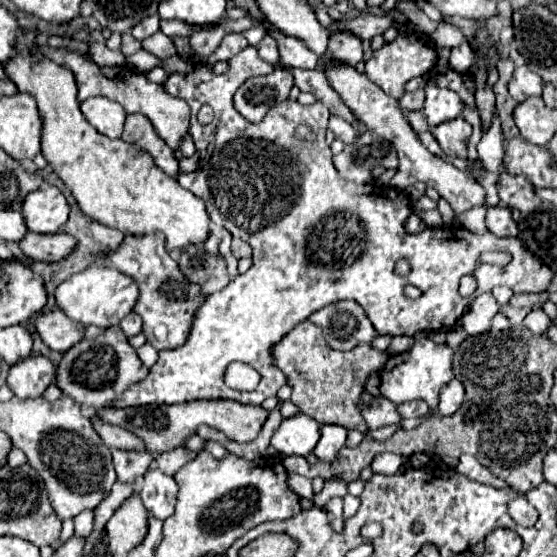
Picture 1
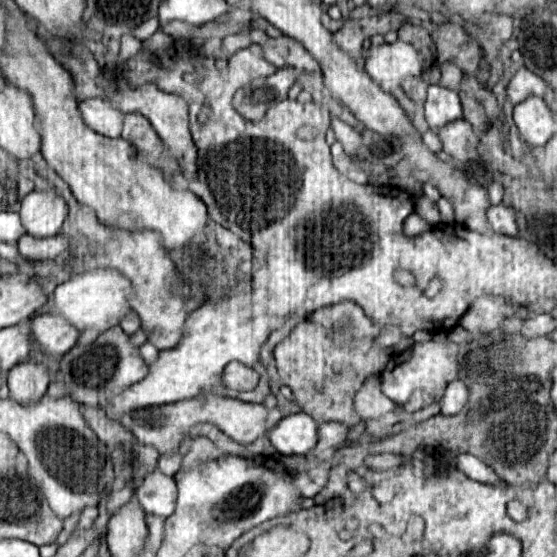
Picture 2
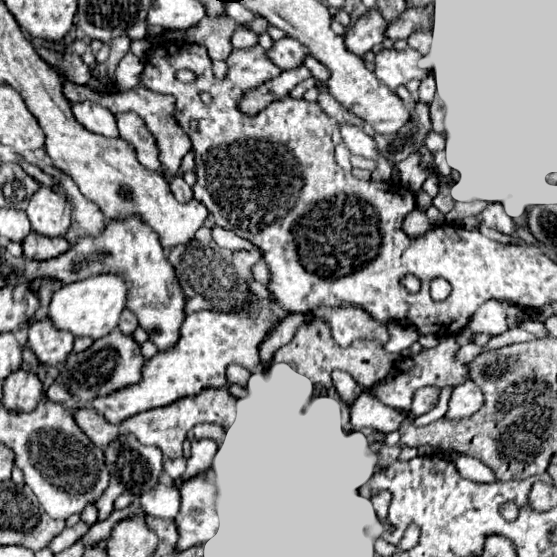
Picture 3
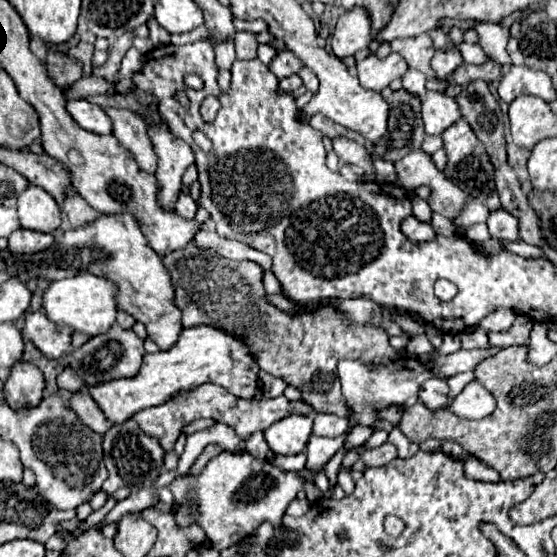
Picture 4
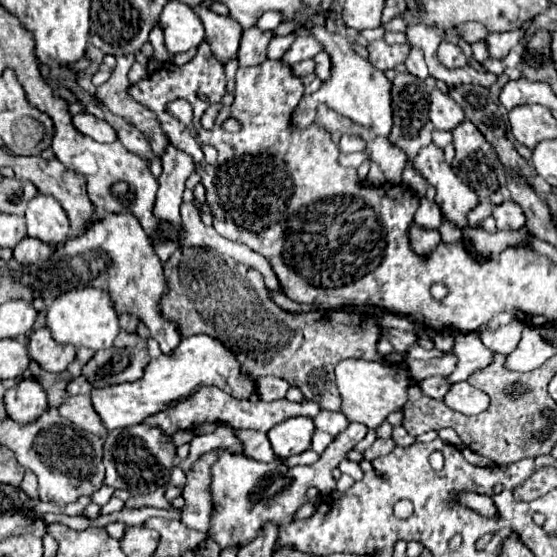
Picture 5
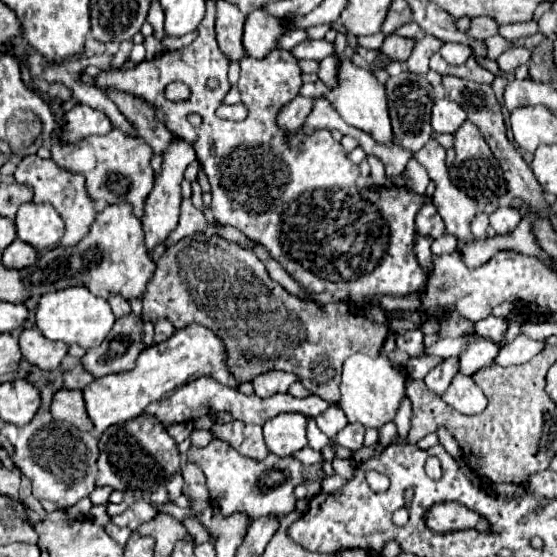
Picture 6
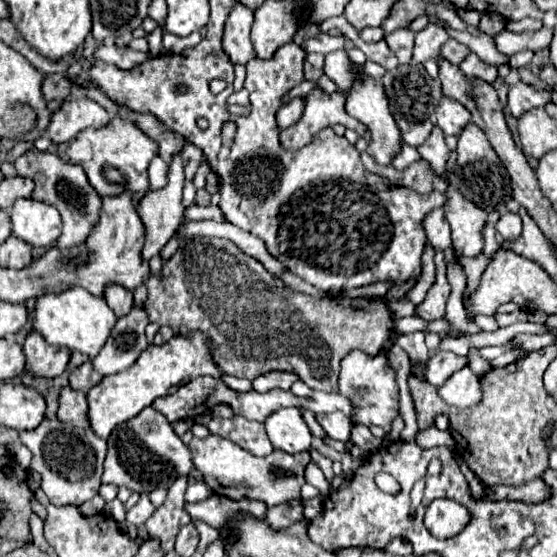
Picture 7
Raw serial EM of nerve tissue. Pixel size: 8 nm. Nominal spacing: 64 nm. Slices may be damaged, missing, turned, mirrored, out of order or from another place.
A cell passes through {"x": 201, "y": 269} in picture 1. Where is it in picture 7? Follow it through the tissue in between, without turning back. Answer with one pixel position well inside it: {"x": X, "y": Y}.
{"x": 254, "y": 326}

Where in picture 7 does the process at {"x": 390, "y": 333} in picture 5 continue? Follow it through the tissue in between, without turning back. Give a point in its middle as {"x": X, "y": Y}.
{"x": 415, "y": 344}

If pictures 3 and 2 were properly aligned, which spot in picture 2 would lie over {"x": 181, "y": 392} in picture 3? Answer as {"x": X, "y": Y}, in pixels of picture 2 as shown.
{"x": 179, "y": 391}

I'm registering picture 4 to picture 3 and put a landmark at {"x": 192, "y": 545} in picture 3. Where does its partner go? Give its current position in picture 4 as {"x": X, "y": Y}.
{"x": 184, "y": 534}

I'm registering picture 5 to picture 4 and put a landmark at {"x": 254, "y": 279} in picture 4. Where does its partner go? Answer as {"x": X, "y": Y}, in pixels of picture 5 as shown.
{"x": 252, "y": 283}

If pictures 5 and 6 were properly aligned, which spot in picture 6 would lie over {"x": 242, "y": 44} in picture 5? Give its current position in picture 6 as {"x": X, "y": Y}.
{"x": 243, "y": 31}

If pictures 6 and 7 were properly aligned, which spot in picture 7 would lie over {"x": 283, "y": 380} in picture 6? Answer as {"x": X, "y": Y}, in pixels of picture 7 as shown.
{"x": 281, "y": 378}

